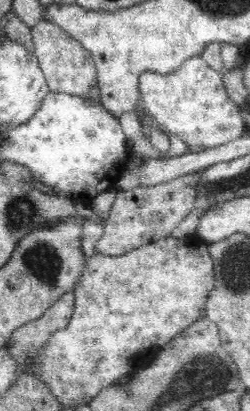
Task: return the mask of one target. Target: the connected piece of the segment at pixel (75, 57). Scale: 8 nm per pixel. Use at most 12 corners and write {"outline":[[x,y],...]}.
{"outline":[[59,25],[31,27],[50,92],[98,85],[91,53]]}

